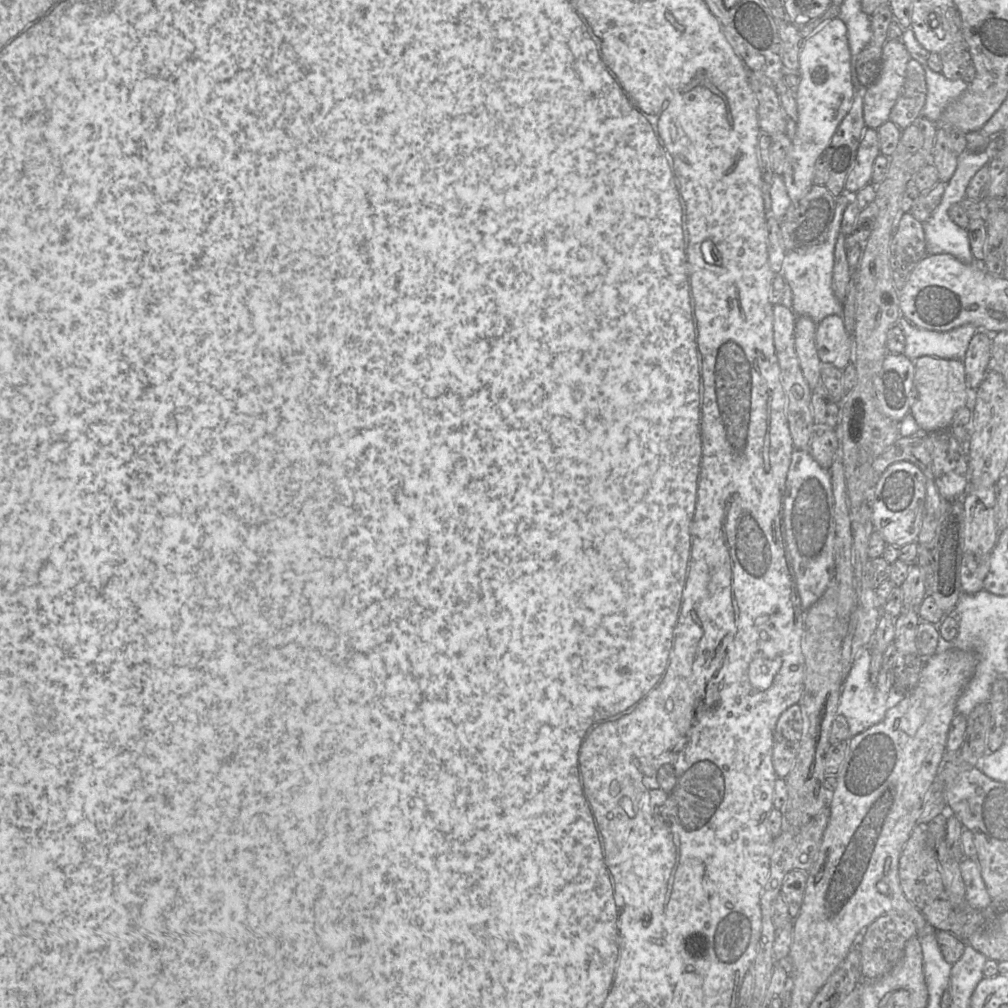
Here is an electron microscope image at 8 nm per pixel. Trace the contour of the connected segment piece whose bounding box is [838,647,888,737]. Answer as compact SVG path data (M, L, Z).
M869 647L862 648L844 681L838 705L838 713L842 714L849 725L851 737L880 723L886 716L888 695L881 693L870 681L871 655Z

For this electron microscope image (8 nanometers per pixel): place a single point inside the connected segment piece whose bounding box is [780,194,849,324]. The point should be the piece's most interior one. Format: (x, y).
(808, 272)

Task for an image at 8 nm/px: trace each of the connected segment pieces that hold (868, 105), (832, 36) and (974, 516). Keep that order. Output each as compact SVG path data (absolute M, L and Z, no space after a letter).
M887 40L882 48L882 62L879 76L869 86L863 96L863 118L867 128L877 130L885 122L889 121L890 112L895 105L902 90L907 64L911 56L902 40Z
M839 18L829 20L805 39L799 55L799 64L800 83L795 93L798 121L781 175L793 203L801 200L814 185L816 161L829 146L856 95L845 23Z
M969 487L963 496L964 531L961 561L962 593L975 594L984 589L984 579L990 568L990 557L997 543L997 501L995 487Z

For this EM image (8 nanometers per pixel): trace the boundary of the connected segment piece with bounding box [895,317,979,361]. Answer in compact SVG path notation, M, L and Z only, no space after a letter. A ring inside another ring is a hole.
M905 317L895 326L899 326L905 336L903 354L913 361L922 356L963 361L970 340L979 331L970 323L948 331L933 331L918 327Z

